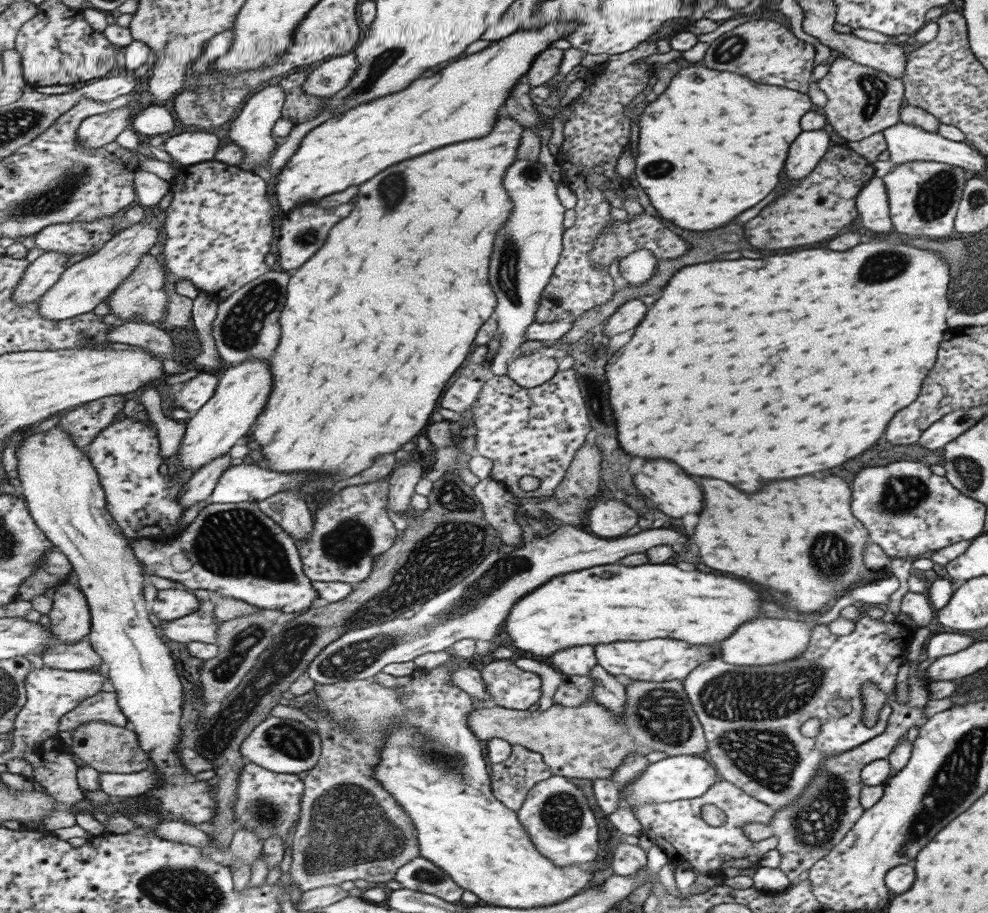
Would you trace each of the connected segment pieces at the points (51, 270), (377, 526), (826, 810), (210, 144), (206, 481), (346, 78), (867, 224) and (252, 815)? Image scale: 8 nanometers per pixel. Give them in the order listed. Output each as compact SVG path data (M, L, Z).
M46 252L33 261L17 291L13 293L14 301L18 305L26 305L41 300L68 269L69 258L71 254Z
M390 474L369 483L347 486L325 502L317 504L313 532L297 546L305 574L312 581L346 582L355 586L370 577L376 558L396 543L401 532L387 514L389 479Z
M918 627L914 632L911 642L906 650L906 658L909 663L907 677L907 701L904 704L895 704L889 708L889 718L885 722L885 730L876 738L863 742L858 747L850 748L845 752L834 754L825 758L819 764L819 772L806 784L803 792L788 805L773 811L769 824L746 823L741 826L741 832L751 842L759 842L770 837L777 839L776 849L780 854L780 863L777 869L793 881L798 874L805 872L819 859L823 858L835 845L837 845L856 823L863 812L859 805L859 789L862 782L859 777L860 770L869 762L887 759L891 749L905 736L911 727L921 728L926 717L923 709L929 700L927 685L930 680L924 676L922 665L924 664L924 644L931 632L925 627Z
M185 131L172 136L163 144L162 149L173 161L181 165L191 166L213 160L220 151L221 138L207 131Z
M223 455L211 460L183 485L179 500L187 509L199 502L208 502L213 495L216 486L220 483L220 478L226 470L231 468L231 456Z
M354 51L329 58L313 66L301 90L306 94L328 98L347 86L357 69L358 60Z
M873 176L861 187L854 198L854 205L863 228L875 233L892 234L886 190L880 178Z
M254 763L247 764L241 772L234 806L238 827L257 833L261 839L281 837L284 840L295 822L300 820L305 789L304 780L295 774L273 772Z

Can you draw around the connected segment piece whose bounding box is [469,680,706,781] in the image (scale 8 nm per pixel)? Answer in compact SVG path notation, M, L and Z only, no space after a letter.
M631 681L624 686L625 708L621 716L609 714L595 700L579 706L552 705L544 712L538 710L502 711L487 705L469 715L469 726L479 740L486 742L501 738L520 744L544 758L552 776L569 778L609 779L630 752L649 754L663 750L666 757L687 754L705 755L706 741L695 717L692 704L685 695L681 681L664 683Z

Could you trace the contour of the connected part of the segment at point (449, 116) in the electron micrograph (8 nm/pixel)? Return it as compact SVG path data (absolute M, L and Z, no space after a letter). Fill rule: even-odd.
M554 20L539 29L519 29L511 36L495 40L495 43L481 51L463 56L463 60L449 64L449 68L441 70L433 78L417 80L417 84L413 84L413 88L405 92L397 92L387 98L372 100L353 110L348 110L341 116L331 117L311 129L302 139L295 154L277 172L278 182L273 187L273 192L278 199L279 207L286 215L308 202L317 203L330 194L343 192L349 188L349 184L351 186L365 184L375 174L383 172L385 168L397 162L427 154L431 150L437 150L437 148L443 148L455 142L465 142L465 140L487 136L497 122L497 112L503 110L507 96L511 94L517 81L529 72L537 55L548 49L550 47L548 44L551 44L553 40L564 38L568 32L574 31L575 27L576 22L572 20Z

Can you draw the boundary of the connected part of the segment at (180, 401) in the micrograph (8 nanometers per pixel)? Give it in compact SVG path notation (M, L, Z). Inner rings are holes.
M203 372L193 377L176 394L176 400L172 399L171 406L178 406L187 412L203 408L216 394L219 377L214 372Z

